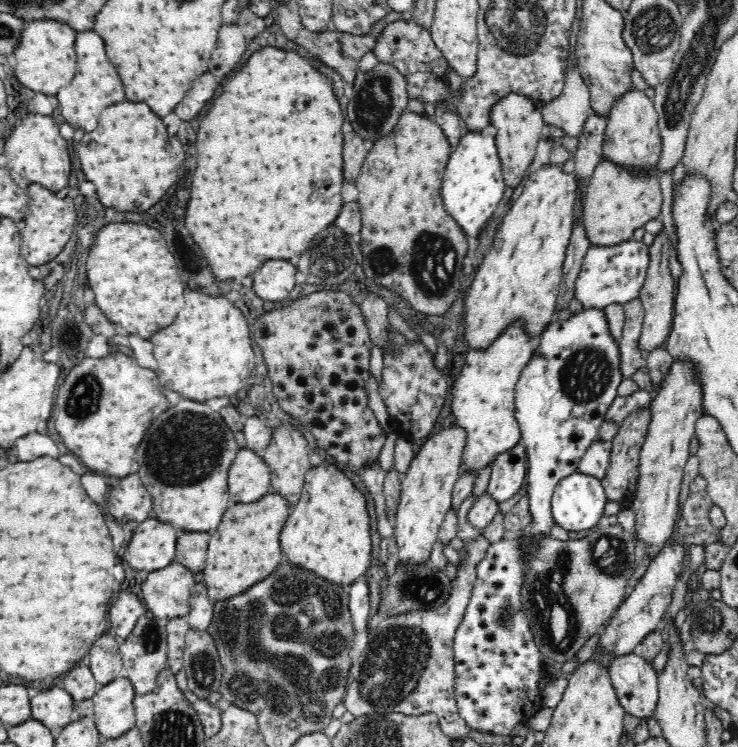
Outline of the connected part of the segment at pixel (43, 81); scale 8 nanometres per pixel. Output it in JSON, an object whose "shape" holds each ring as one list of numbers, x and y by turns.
{"shape":[[49,18,26,22,24,34,20,36,22,40,18,44,20,48,16,48,14,52,14,75,19,82,34,92,48,96,56,96,62,87,68,86,76,74,76,34,78,32,70,25]]}

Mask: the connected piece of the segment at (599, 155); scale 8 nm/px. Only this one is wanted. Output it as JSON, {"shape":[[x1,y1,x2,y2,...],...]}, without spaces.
{"shape":[[592,110,582,135,578,136,580,143,574,154,574,176,577,176,579,188,583,186,583,179,587,184,589,183,596,165,603,160,603,139,606,126,607,118,596,115]]}

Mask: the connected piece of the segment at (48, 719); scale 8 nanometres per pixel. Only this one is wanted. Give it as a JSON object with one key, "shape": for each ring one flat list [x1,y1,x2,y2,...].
{"shape":[[48,686,40,690,38,695,31,698,31,718,39,720,49,730,64,729,73,718,74,700,73,696,62,686]]}

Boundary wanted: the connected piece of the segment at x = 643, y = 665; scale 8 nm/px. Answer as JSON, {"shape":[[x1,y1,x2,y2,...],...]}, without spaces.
{"shape":[[633,652,616,656,609,674,625,713,642,719,654,717,658,704,658,673,651,663]]}

